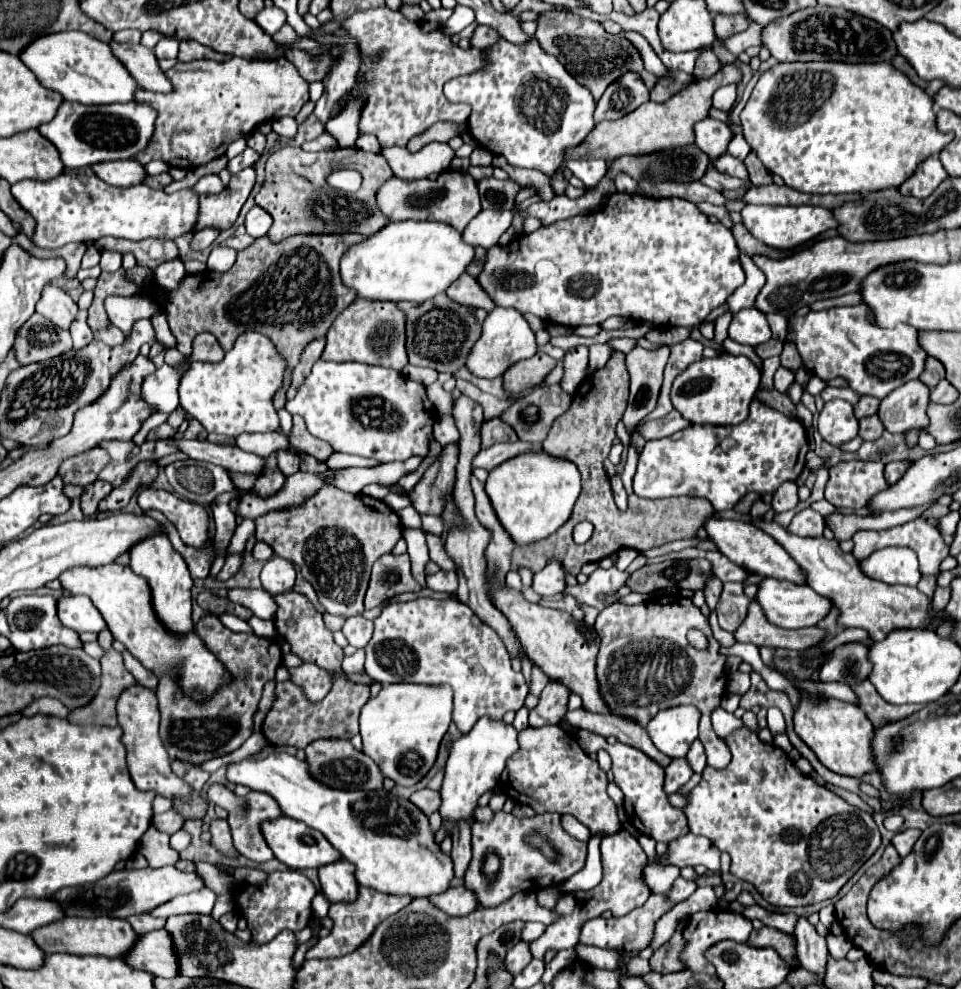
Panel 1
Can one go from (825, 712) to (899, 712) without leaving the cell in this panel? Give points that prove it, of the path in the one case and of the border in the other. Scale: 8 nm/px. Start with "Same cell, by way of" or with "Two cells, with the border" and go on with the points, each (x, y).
Two cells, with the border (855, 702), (856, 707), (859, 707), (866, 714), (866, 719), (869, 719), (870, 723), (873, 723), (875, 730)

